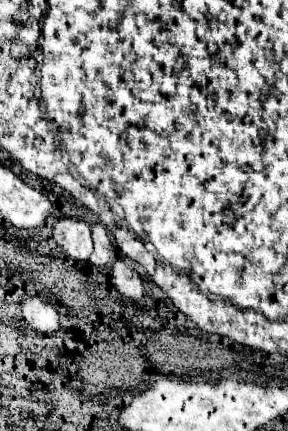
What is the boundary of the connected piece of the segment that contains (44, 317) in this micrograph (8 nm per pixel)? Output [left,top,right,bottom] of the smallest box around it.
[23,297,59,333]

